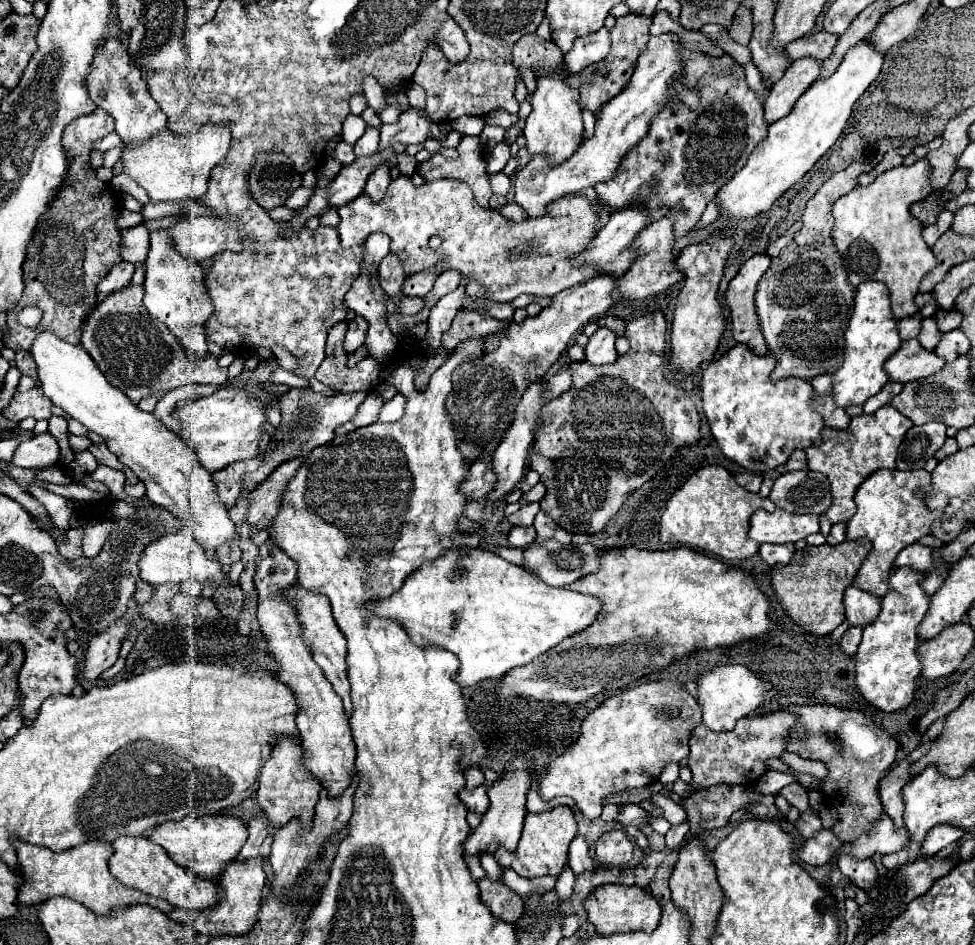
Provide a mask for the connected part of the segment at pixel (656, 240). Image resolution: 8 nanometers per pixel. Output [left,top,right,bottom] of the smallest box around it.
[618,220,682,302]

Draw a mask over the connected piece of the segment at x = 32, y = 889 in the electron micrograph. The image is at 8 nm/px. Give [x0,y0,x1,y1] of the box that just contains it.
[12,838,174,916]

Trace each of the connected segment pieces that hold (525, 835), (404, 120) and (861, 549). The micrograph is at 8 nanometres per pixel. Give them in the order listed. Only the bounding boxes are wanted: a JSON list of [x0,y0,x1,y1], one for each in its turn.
[[494,806,576,878],[380,108,432,150],[772,540,872,638]]

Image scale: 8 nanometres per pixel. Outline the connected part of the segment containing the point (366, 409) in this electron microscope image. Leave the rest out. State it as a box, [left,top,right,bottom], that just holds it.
[336,392,384,434]

